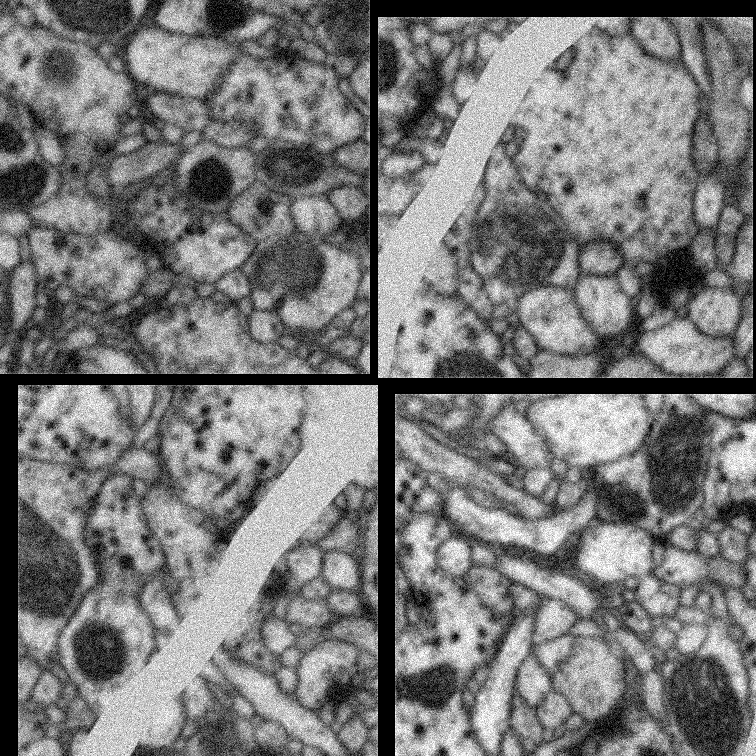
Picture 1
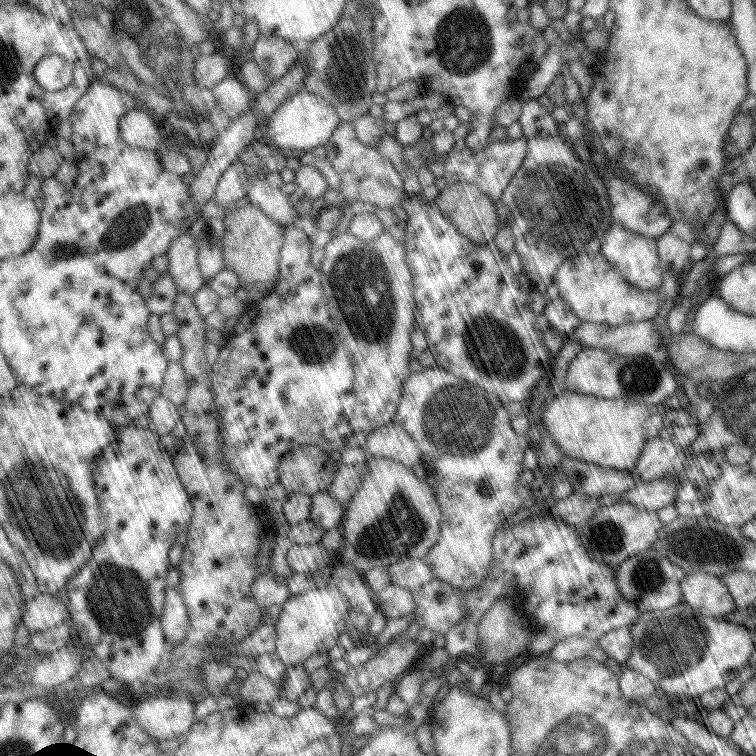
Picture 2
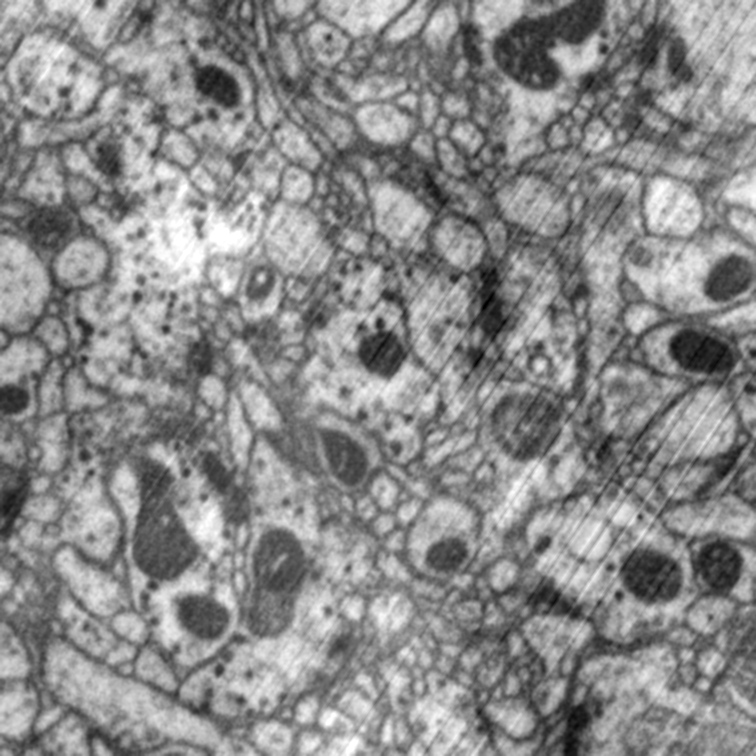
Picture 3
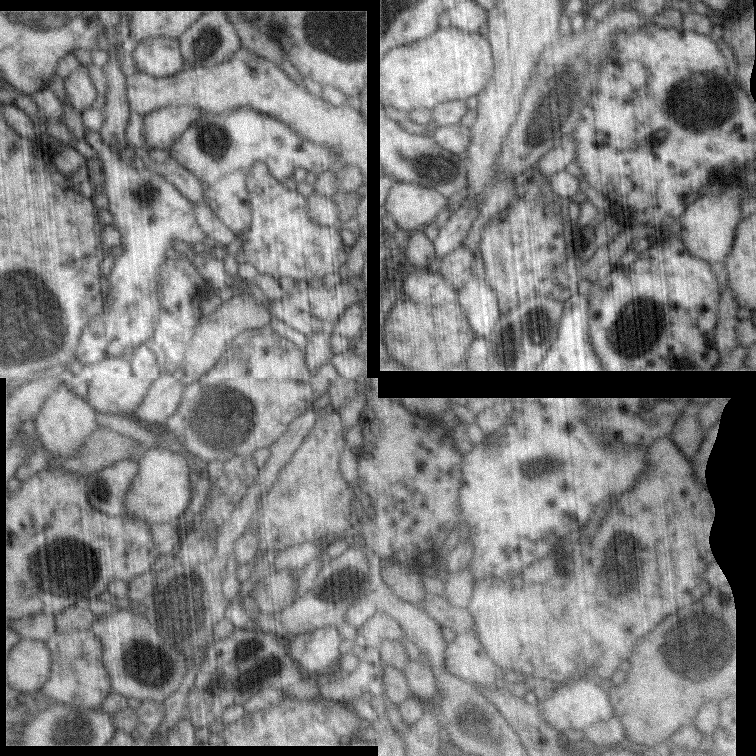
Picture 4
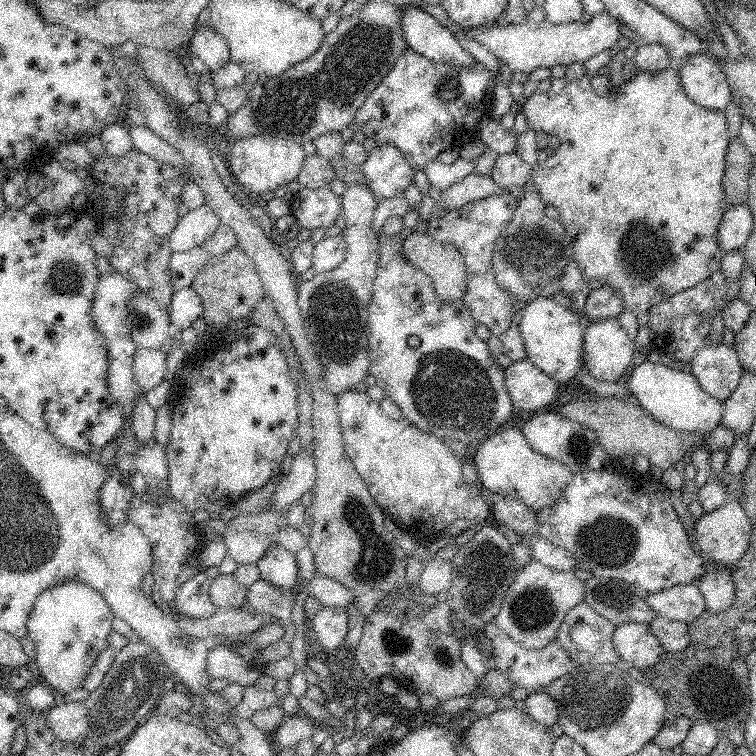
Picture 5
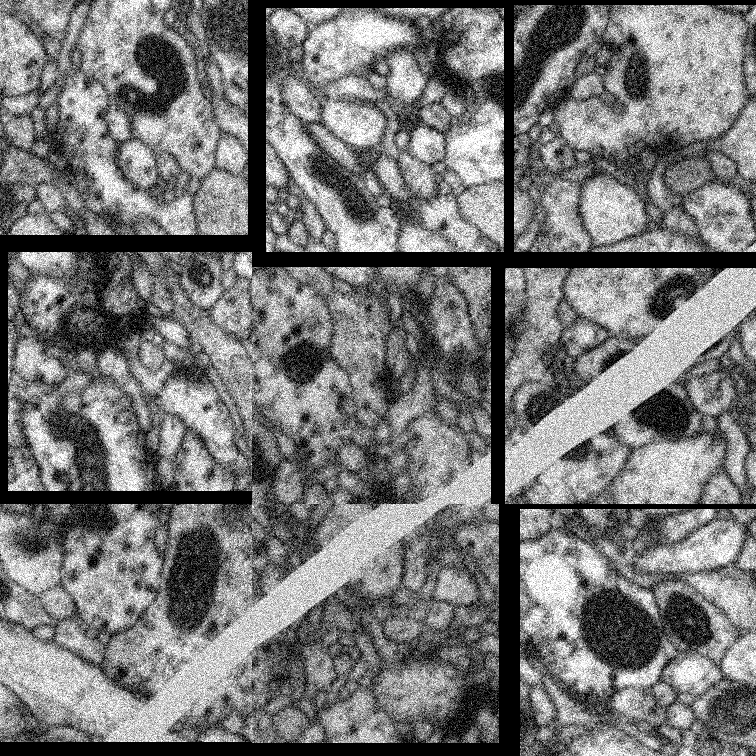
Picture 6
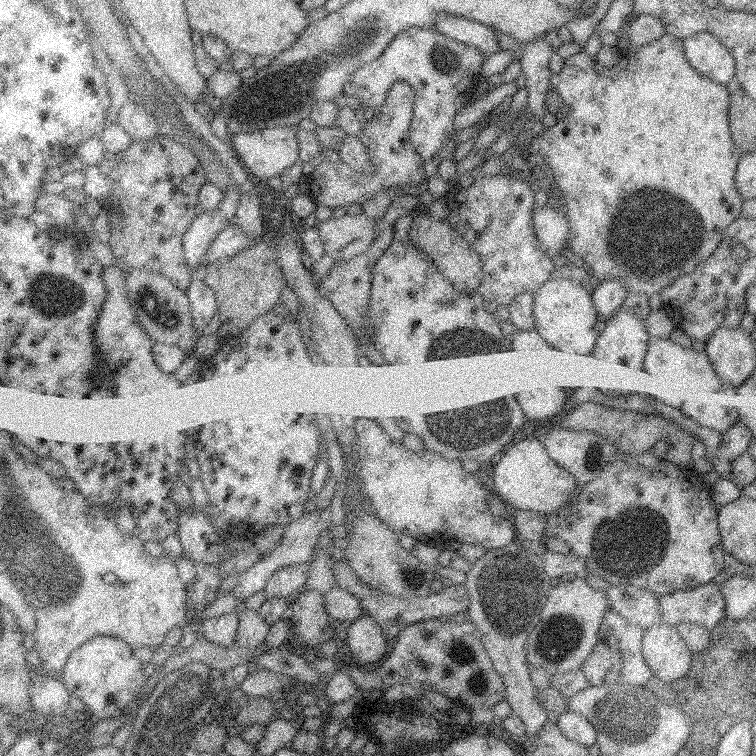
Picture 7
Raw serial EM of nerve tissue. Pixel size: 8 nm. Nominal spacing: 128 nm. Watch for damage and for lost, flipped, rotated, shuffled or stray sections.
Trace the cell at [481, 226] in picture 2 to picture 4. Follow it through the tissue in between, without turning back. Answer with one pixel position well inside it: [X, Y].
[213, 333]

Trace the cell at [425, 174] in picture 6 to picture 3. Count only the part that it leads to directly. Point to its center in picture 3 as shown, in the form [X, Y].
[455, 162]

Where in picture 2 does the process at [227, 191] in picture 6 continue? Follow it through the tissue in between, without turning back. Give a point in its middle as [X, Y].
[253, 241]

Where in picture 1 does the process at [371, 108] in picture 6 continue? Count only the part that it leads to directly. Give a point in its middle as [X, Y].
[610, 552]

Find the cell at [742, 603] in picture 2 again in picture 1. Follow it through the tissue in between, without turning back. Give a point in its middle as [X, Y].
[351, 202]

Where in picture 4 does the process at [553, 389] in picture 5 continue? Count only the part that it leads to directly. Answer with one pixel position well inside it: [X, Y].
[164, 397]

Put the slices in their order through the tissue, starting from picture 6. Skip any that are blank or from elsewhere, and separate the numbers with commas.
6, 3, 2, 1, 5, 7, 4

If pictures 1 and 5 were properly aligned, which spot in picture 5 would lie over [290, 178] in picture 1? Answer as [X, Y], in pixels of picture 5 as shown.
[625, 610]

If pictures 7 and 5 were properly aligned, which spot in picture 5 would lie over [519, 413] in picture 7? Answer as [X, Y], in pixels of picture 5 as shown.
[500, 398]

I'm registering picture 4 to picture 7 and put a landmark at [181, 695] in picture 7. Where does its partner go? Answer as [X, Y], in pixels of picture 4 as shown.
[487, 729]

